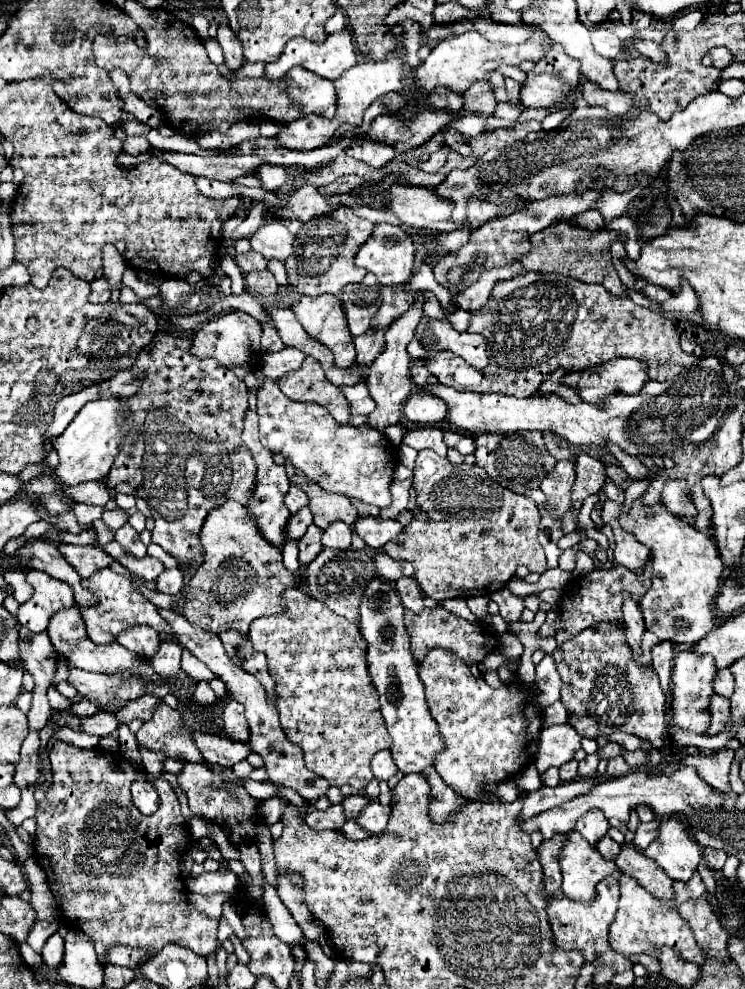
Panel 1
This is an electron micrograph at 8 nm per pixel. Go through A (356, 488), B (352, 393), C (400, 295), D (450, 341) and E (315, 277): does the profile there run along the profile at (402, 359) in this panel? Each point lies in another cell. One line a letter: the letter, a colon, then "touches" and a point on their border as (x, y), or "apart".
A: touches (375, 427)
B: touches (371, 397)
C: touches (407, 310)
D: touches (411, 339)
E: apart

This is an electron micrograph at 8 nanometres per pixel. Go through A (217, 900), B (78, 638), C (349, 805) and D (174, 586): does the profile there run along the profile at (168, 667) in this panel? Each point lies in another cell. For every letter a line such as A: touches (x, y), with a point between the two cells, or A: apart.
A: apart
B: touches (153, 667)
C: apart
D: apart

